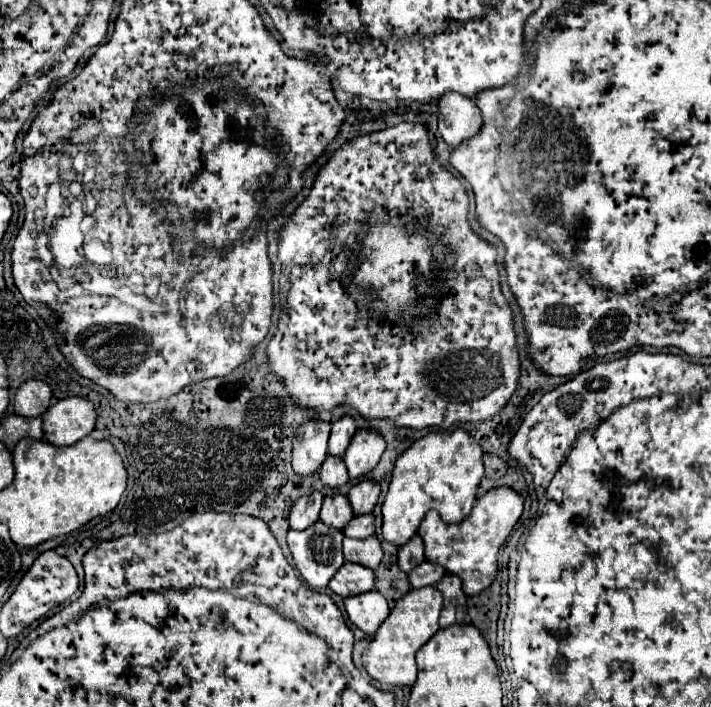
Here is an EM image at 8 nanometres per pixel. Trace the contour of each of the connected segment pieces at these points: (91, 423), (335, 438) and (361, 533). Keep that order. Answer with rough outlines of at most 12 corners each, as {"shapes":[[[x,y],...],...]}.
{"shapes":[[[58,400],[42,420],[46,440],[72,446],[96,428],[94,404]],[[350,416],[332,424],[328,454],[344,456],[356,424]],[[354,516],[344,536],[364,540],[374,536],[374,516]]]}

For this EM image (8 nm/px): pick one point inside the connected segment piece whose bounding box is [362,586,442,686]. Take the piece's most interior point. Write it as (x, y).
(389, 659)

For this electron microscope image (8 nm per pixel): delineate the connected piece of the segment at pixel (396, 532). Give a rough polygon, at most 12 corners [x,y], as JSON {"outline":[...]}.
{"outline":[[462,428],[430,432],[398,460],[384,540],[404,546],[428,510],[472,512],[482,448]]}

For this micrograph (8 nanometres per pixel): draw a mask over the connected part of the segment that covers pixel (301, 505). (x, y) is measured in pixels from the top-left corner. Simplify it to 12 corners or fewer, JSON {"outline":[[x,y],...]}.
{"outline":[[322,494],[302,496],[290,510],[290,528],[304,530],[320,520]]}

